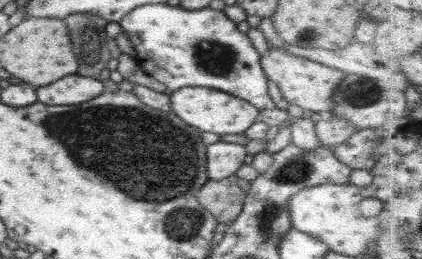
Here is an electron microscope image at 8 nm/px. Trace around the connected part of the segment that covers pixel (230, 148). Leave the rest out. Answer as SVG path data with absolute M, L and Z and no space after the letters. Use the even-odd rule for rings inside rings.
M216 142L207 145L206 171L212 180L235 175L244 164L246 148L238 143Z

